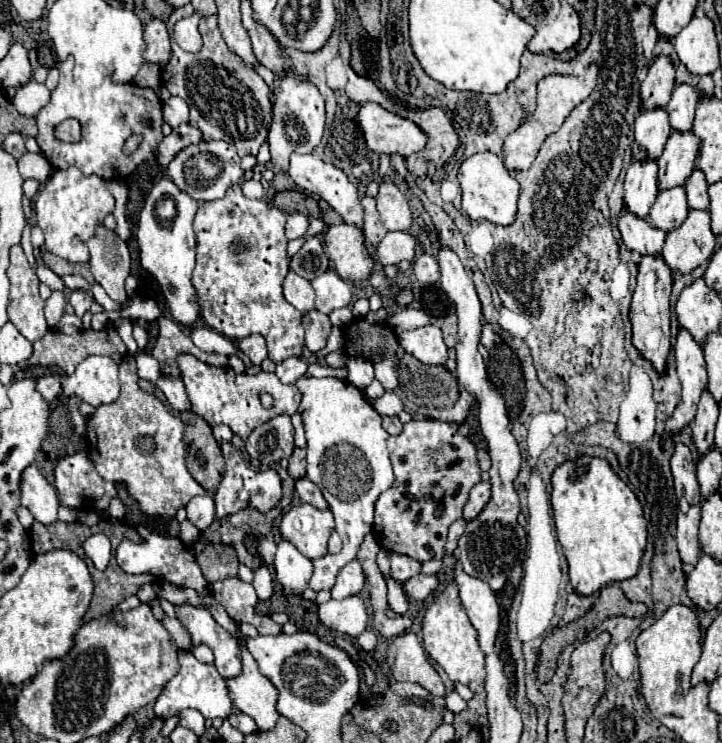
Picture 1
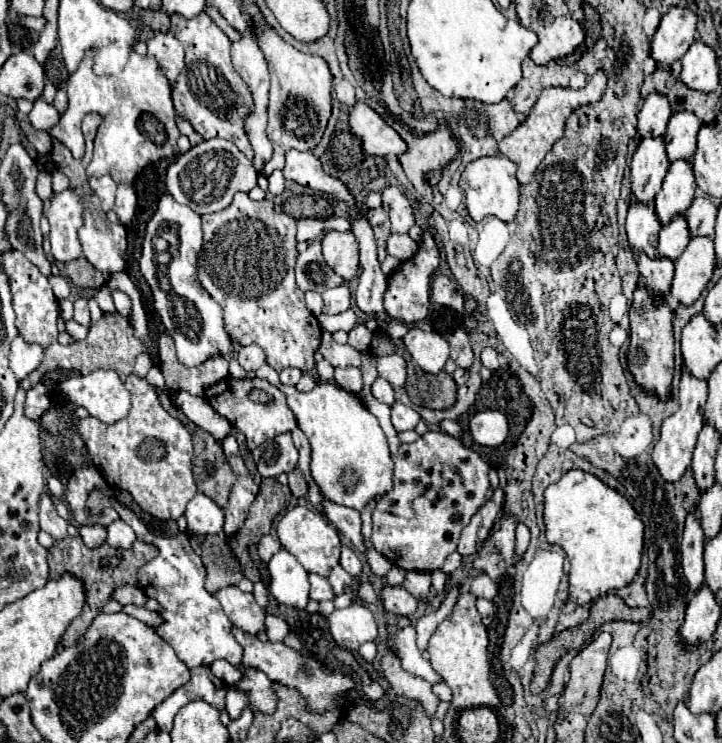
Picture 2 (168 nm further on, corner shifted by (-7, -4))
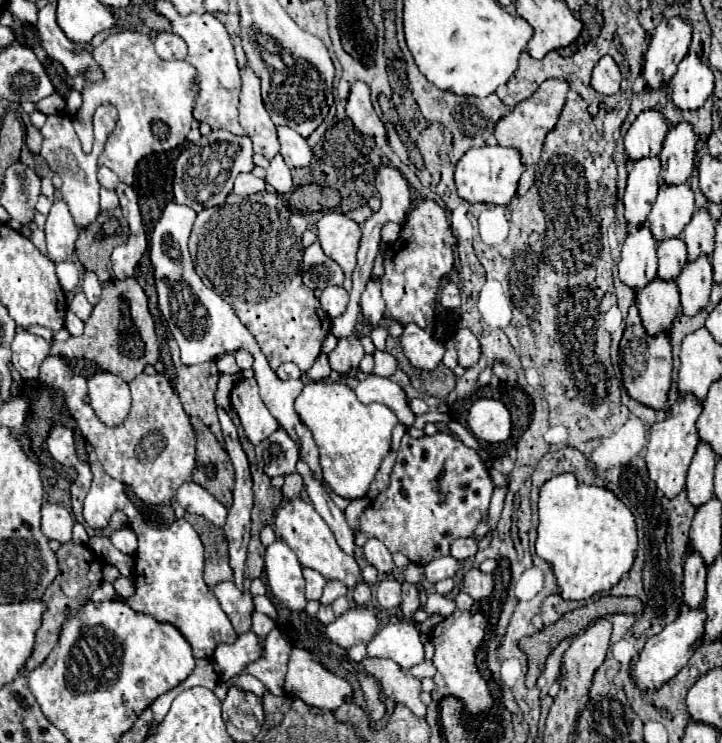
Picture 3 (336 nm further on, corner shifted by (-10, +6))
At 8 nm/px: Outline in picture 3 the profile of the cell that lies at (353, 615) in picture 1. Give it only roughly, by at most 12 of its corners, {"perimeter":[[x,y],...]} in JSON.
{"perimeter":[[350,606],[328,624],[340,648],[368,644],[378,630],[372,606]]}

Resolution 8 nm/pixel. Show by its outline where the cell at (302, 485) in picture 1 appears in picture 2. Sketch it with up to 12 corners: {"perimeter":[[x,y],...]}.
{"perimeter":[[323,500],[327,520],[339,534],[365,554],[361,516]]}

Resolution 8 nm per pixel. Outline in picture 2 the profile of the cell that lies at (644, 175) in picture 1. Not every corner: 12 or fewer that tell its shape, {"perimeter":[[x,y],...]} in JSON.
{"perimeter":[[633,202],[627,214],[629,246],[657,258],[661,230],[653,204]]}

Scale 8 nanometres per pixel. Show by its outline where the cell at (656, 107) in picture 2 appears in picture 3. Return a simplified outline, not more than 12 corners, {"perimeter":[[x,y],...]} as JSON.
{"perimeter":[[648,108],[624,138],[628,160],[656,156],[668,120]]}

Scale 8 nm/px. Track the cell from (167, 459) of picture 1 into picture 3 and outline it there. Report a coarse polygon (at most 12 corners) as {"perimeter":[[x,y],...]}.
{"perimeter":[[48,356],[108,476],[146,504],[174,504],[192,478],[194,428],[164,374],[130,382],[132,408],[106,426],[87,383]]}

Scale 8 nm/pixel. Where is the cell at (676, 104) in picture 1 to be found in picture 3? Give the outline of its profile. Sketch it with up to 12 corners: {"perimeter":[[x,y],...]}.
{"perimeter":[[690,122],[662,144],[662,182],[682,184],[694,170],[698,136]]}

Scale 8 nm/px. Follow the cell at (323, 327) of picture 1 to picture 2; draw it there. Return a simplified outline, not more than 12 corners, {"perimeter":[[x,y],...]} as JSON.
{"perimeter":[[323,332],[319,352],[331,366],[361,366],[361,352]]}

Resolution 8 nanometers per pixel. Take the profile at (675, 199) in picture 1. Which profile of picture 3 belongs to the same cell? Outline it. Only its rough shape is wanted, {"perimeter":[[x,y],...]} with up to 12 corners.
{"perimeter":[[680,236],[658,244],[658,276],[674,280],[686,264]]}

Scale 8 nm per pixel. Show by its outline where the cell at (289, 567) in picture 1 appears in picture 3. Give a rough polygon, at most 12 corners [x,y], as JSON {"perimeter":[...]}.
{"perimeter":[[284,540],[266,548],[272,594],[290,610],[304,610],[304,576]]}

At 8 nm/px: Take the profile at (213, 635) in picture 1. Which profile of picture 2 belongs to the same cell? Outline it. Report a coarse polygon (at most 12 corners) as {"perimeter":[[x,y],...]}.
{"perimeter":[[93,490],[91,514],[115,508],[159,554],[137,572],[159,602],[157,634],[187,668],[243,650],[187,534],[153,536],[115,498]]}

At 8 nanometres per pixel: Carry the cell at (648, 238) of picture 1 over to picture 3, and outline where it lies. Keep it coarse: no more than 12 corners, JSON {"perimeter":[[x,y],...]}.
{"perimeter":[[656,276],[636,296],[648,334],[680,312],[674,280]]}

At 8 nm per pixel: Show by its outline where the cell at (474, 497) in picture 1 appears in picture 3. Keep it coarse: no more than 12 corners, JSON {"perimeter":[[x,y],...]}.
{"perimeter":[[476,536],[456,540],[450,548],[456,560],[474,556],[478,550]]}

